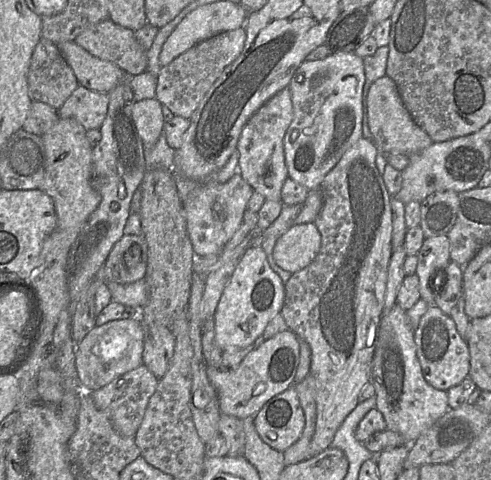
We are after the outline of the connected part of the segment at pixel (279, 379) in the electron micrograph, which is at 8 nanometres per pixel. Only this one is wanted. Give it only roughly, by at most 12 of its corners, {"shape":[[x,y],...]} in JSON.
{"shape":[[299,337],[266,339],[232,371],[206,366],[221,414],[253,418],[295,383]]}

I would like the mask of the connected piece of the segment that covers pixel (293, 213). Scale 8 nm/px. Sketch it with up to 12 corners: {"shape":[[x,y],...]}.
{"shape":[[303,204],[284,205],[261,233],[268,263],[284,284],[292,274],[276,264],[276,241],[294,225]]}

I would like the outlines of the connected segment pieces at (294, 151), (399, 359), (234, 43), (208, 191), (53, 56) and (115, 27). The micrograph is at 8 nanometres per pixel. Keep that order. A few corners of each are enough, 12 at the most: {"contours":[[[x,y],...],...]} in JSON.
{"contours":[[[363,58],[304,61],[288,176],[309,191],[362,134]],[[397,304],[381,316],[370,382],[409,445],[450,409],[426,382]],[[245,28],[161,67],[155,98],[190,119],[241,54]],[[236,173],[182,198],[196,258],[221,252],[253,192]],[[41,37],[32,53],[32,101],[58,110],[78,85],[57,45]],[[106,19],[74,41],[133,76],[147,51],[134,32]]]}

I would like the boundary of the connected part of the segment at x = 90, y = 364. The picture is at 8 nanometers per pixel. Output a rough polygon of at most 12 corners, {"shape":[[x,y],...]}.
{"shape":[[138,316],[94,327],[76,344],[83,390],[142,365]]}

